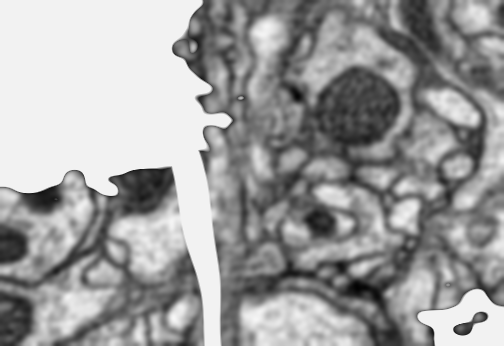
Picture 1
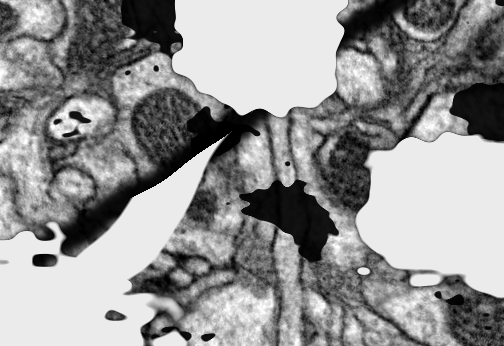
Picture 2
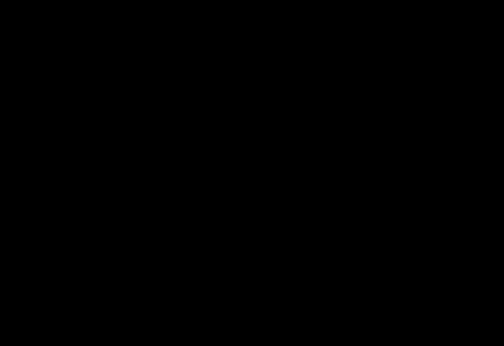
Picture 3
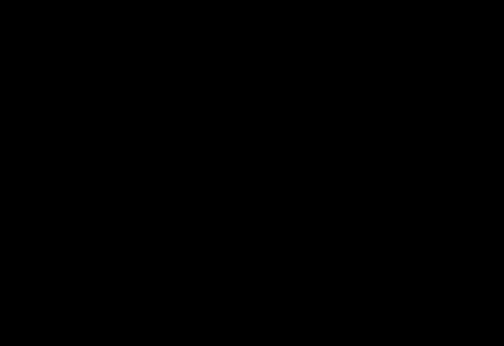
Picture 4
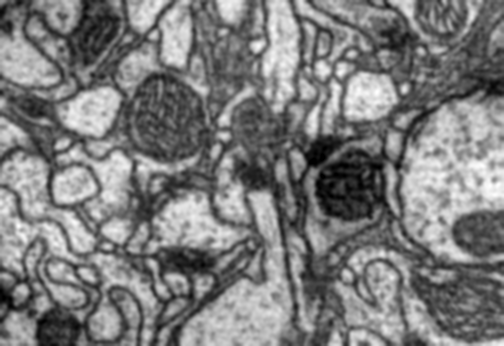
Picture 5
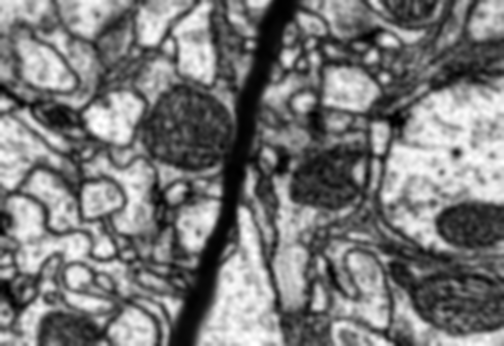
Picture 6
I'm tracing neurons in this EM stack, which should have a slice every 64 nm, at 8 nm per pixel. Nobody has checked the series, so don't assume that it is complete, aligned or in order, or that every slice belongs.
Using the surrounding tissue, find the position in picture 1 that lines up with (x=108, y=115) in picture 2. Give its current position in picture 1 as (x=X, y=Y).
(x=421, y=100)

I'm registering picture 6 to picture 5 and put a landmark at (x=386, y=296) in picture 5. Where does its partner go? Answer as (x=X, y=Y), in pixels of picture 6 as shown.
(x=368, y=289)

